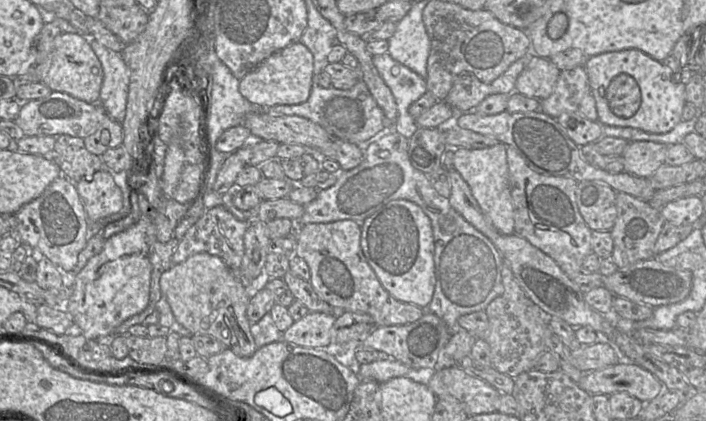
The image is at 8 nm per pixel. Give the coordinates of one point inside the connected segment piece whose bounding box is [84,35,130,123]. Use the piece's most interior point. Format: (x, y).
(114, 91)

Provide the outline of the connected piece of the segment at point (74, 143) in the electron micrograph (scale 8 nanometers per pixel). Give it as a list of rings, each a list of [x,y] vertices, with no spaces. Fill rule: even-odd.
[[[61,134],[56,137],[51,157],[58,164],[62,175],[73,183],[91,180],[93,174],[105,168],[101,156],[90,153],[79,137]]]

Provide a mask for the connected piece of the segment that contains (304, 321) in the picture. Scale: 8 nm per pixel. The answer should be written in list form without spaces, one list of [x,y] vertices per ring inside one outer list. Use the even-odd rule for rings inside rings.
[[[308,312],[283,332],[282,340],[308,348],[334,348],[331,328],[335,320],[334,314]]]

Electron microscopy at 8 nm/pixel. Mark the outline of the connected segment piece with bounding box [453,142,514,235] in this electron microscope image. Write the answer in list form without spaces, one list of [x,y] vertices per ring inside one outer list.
[[[497,143],[483,149],[453,148],[454,169],[467,182],[483,213],[493,226],[504,235],[514,233],[514,209],[510,191],[506,145]]]

